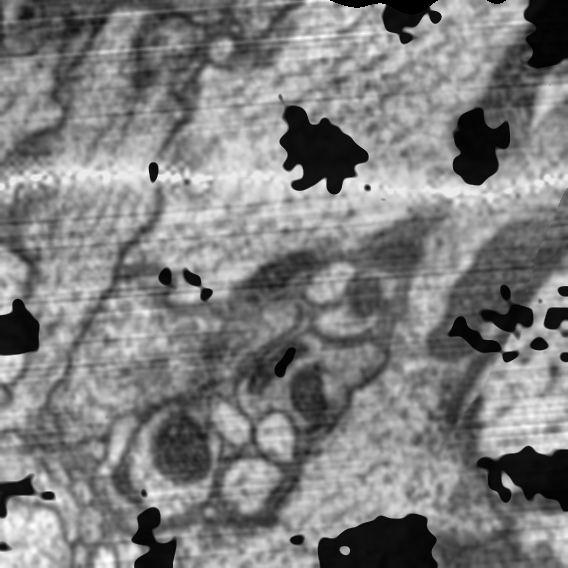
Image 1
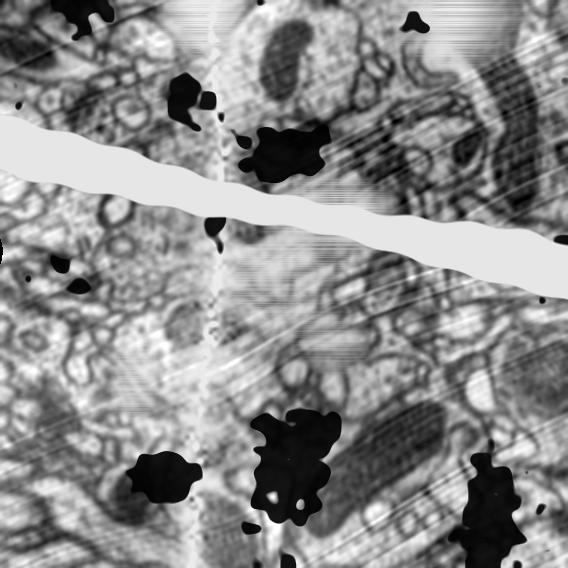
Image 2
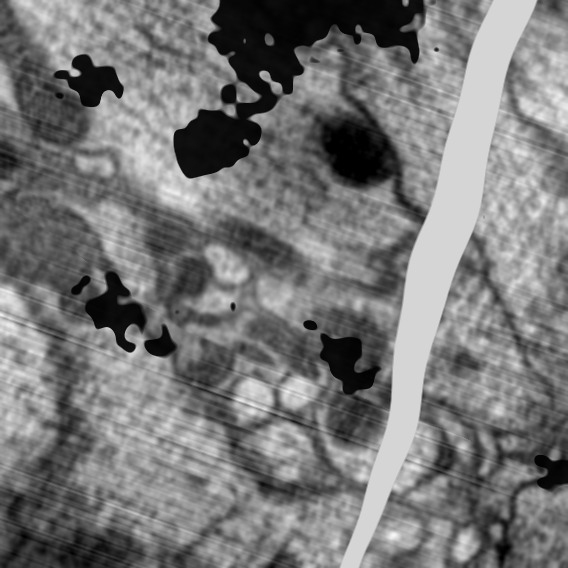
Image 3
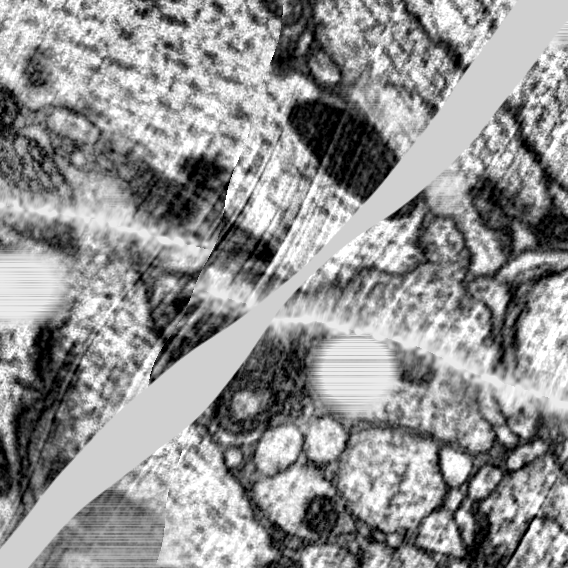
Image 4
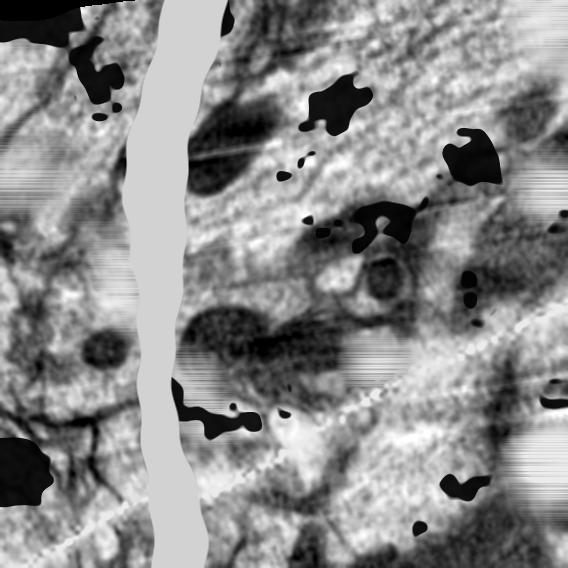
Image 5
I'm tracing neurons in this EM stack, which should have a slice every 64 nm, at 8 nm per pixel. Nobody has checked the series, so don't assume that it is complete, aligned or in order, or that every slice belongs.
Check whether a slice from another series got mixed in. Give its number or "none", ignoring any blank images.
2

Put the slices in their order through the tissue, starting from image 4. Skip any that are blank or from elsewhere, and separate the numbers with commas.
4, 5, 3, 1

